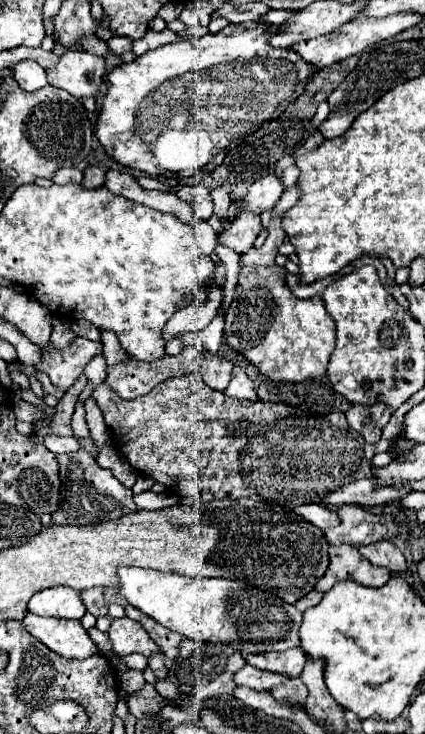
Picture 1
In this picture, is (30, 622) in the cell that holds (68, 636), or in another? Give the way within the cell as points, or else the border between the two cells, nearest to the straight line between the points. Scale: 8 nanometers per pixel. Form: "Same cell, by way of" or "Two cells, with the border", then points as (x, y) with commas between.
Same cell, by way of (49, 630)

